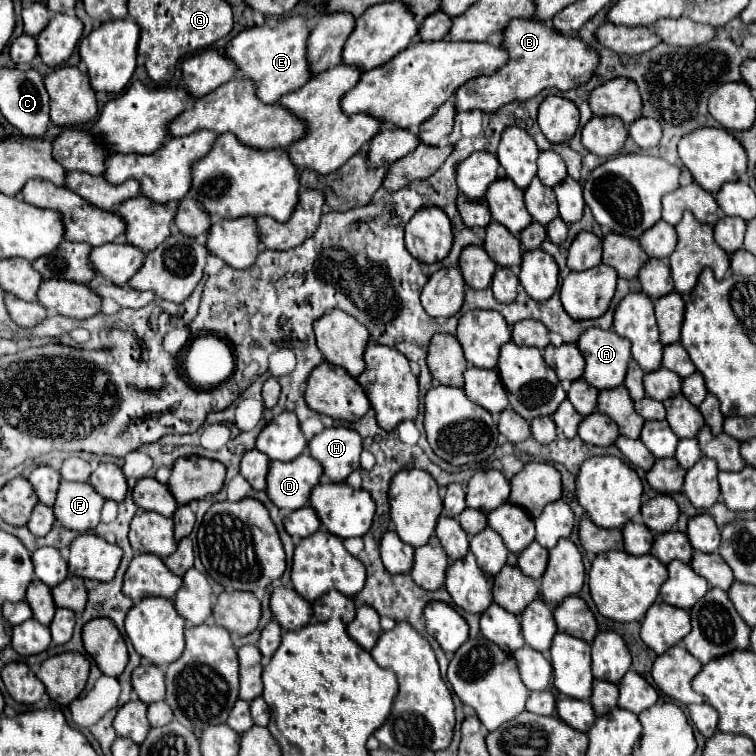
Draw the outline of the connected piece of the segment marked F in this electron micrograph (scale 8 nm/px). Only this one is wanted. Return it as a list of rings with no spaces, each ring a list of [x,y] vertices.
[[[62,480],[54,504],[54,516],[66,528],[90,532],[100,522],[104,498],[88,482]]]

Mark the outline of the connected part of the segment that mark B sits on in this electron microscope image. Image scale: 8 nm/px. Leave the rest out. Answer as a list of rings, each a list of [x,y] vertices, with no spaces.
[[[514,18],[504,30],[504,48],[510,54],[510,60],[492,76],[480,76],[468,80],[460,90],[456,90],[456,110],[482,110],[494,112],[508,102],[522,102],[534,98],[544,88],[570,90],[592,78],[600,64],[600,54],[580,40],[578,36],[560,34],[548,22],[534,18]]]

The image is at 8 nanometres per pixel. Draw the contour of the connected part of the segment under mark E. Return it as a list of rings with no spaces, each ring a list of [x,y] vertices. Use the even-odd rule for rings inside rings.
[[[306,16],[290,18],[270,18],[264,26],[254,26],[242,30],[226,46],[226,56],[232,58],[238,66],[238,74],[256,82],[256,94],[264,104],[274,104],[288,92],[298,90],[312,78],[310,62],[306,56],[310,28]]]

